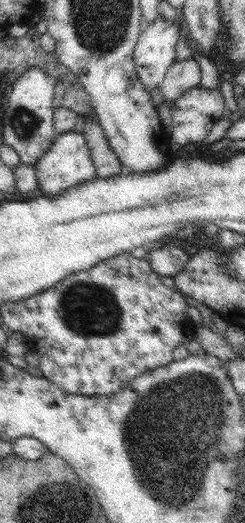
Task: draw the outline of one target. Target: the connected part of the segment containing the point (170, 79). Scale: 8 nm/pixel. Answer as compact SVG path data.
M192 57L172 63L161 85L163 99L171 103L182 97L185 91L200 85L200 69L200 65Z

